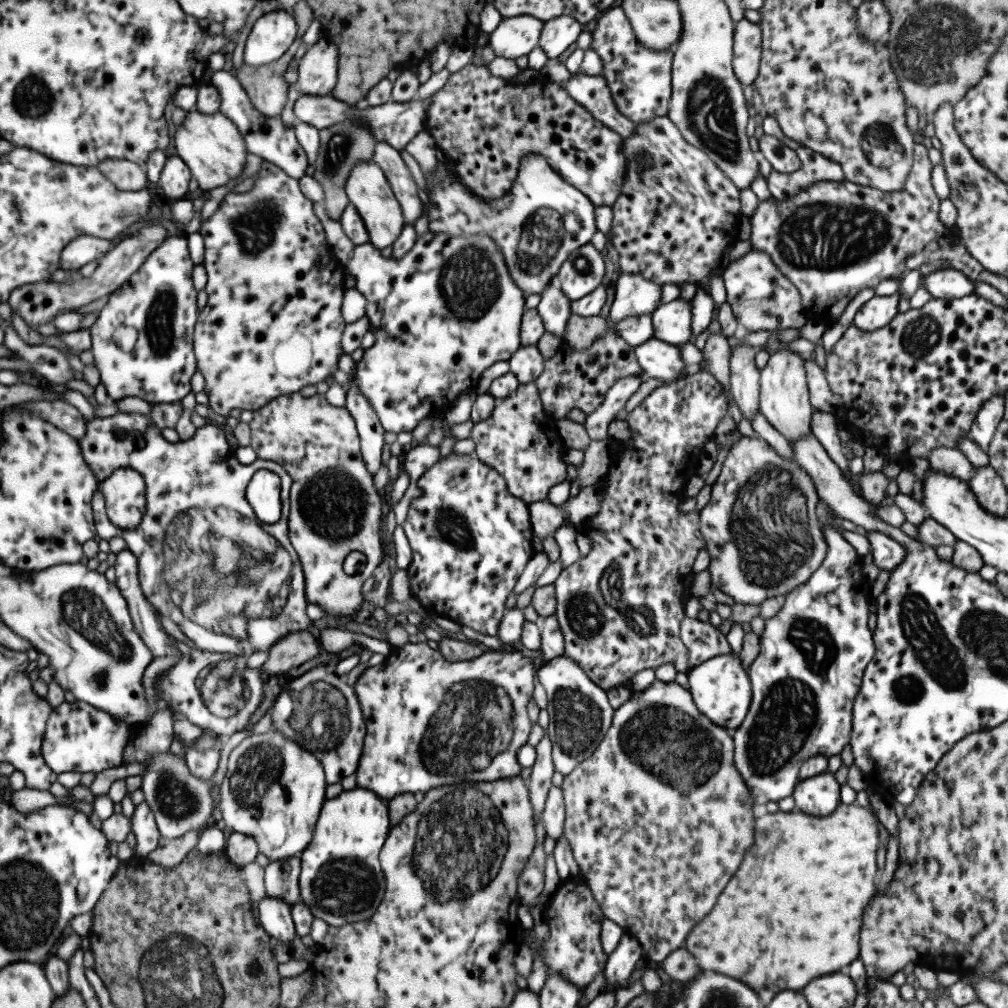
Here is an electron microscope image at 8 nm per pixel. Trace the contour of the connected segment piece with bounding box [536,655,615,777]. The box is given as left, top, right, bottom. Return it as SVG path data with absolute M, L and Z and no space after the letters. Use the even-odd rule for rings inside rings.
M562 655L546 662L537 670L536 676L548 694L550 724L545 732L548 732L553 746L553 765L555 771L565 777L598 748L611 728L615 710L608 703L607 692L591 682L570 658Z

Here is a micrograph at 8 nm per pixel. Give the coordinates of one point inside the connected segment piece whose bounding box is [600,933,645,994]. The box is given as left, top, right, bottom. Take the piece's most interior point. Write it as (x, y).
(621, 962)

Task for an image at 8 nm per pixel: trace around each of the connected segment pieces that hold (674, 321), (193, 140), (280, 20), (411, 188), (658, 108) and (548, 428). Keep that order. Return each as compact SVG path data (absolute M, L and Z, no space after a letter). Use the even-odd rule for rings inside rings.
M678 297L668 304L662 304L651 315L654 338L671 345L690 342L692 338L692 304L690 300Z
M196 108L186 111L183 124L176 127L173 141L174 154L186 163L188 169L190 169L191 177L198 185L198 190L210 191L218 187L224 187L230 179L237 179L244 170L247 154L244 139L236 125L219 110L212 114L200 112Z
M276 9L253 23L246 38L243 61L252 66L277 61L296 42L298 29L291 11Z
M377 142L372 159L384 172L385 180L388 180L400 204L405 222L414 224L418 217L424 215L424 207L418 197L416 182L400 157L400 151L387 142Z
M616 4L605 10L597 20L598 23L592 33L591 49L597 52L602 59L603 69L599 74L605 78L612 95L612 100L626 118L632 122L650 122L657 116L667 116L671 98L671 64L673 63L673 49L655 51L646 48L636 37L624 9Z
M535 382L519 383L514 393L498 401L490 418L475 422L470 437L475 443L474 456L494 467L507 482L508 490L528 504L547 500L548 490L567 478L567 464L560 455L564 445L557 425L546 413Z

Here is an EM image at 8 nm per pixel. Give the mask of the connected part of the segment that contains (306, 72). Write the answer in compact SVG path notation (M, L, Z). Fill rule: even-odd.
M327 36L309 46L298 65L297 88L301 94L325 95L337 83L339 48Z

